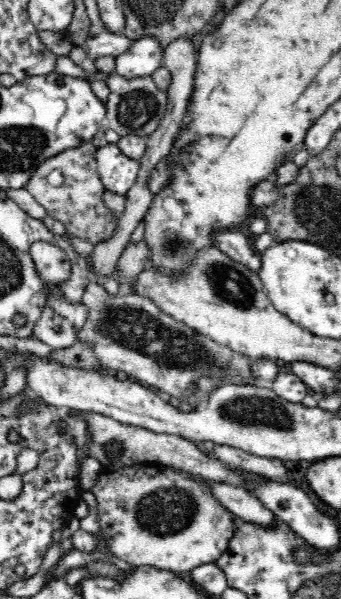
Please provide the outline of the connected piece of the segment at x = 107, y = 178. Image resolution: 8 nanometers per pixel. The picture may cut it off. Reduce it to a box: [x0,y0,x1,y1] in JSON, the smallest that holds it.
[95,143,140,194]

